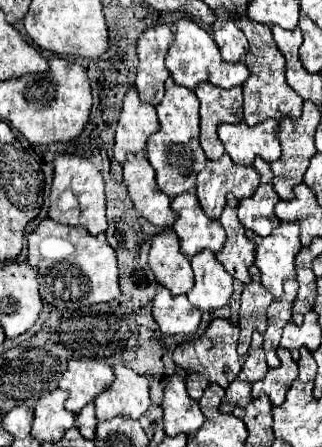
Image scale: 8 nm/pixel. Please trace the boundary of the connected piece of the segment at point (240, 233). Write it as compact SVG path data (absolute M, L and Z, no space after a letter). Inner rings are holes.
M228 200L222 216L220 216L220 224L224 226L226 230L226 244L222 248L222 252L216 254L216 260L226 268L226 272L242 282L242 284L248 284L250 282L250 274L248 274L248 268L254 264L254 250L256 250L256 244L250 242L244 234L244 228L236 216L236 206L238 206L238 200Z

